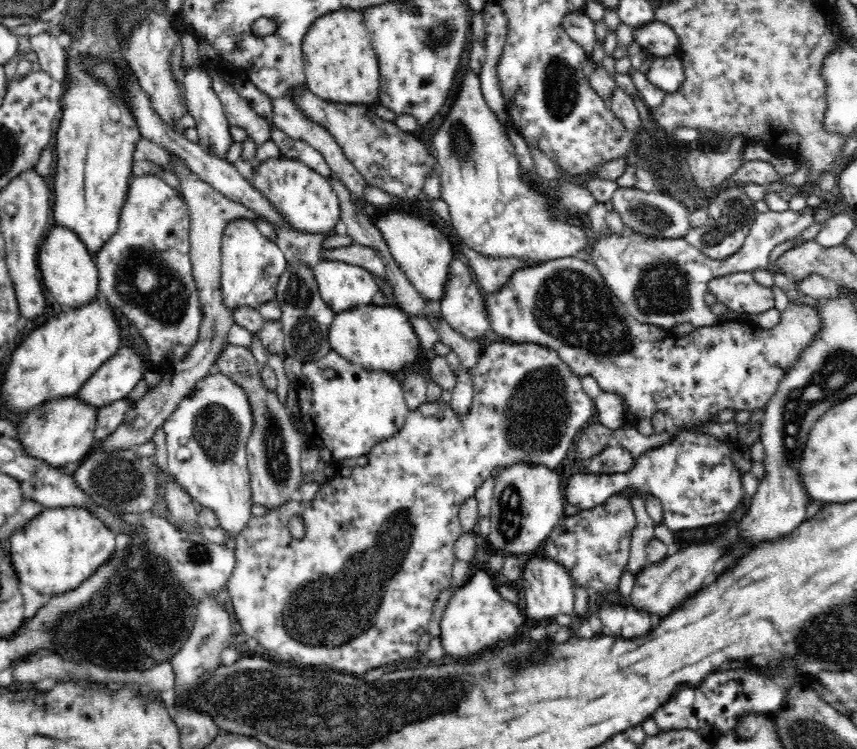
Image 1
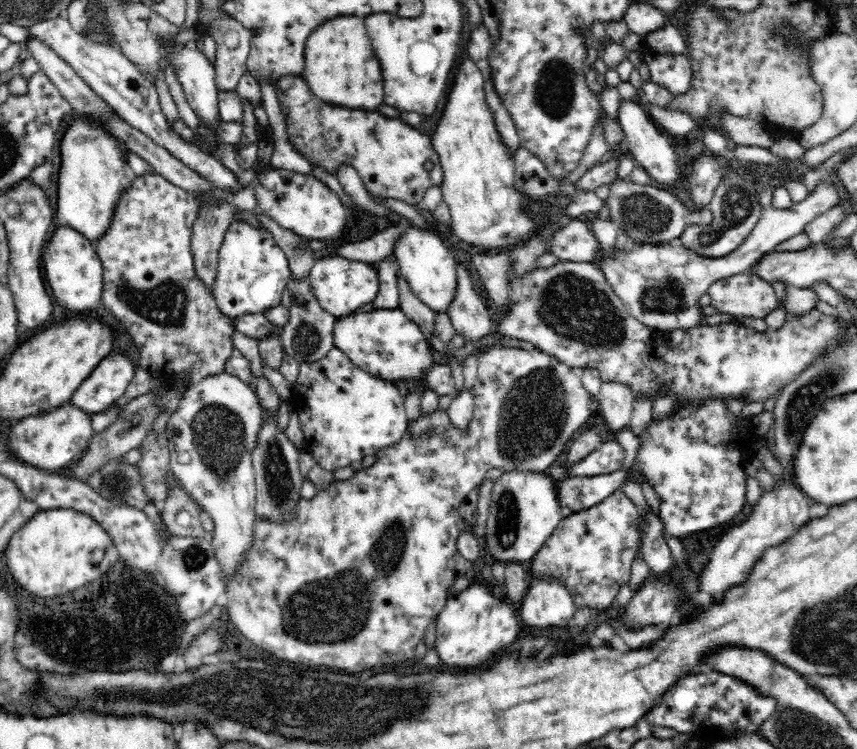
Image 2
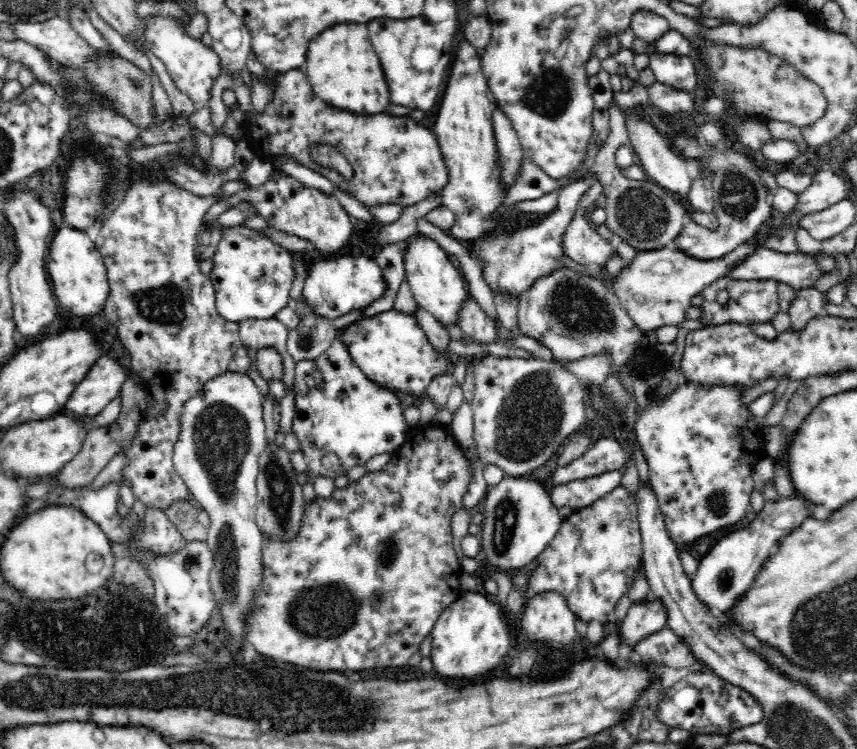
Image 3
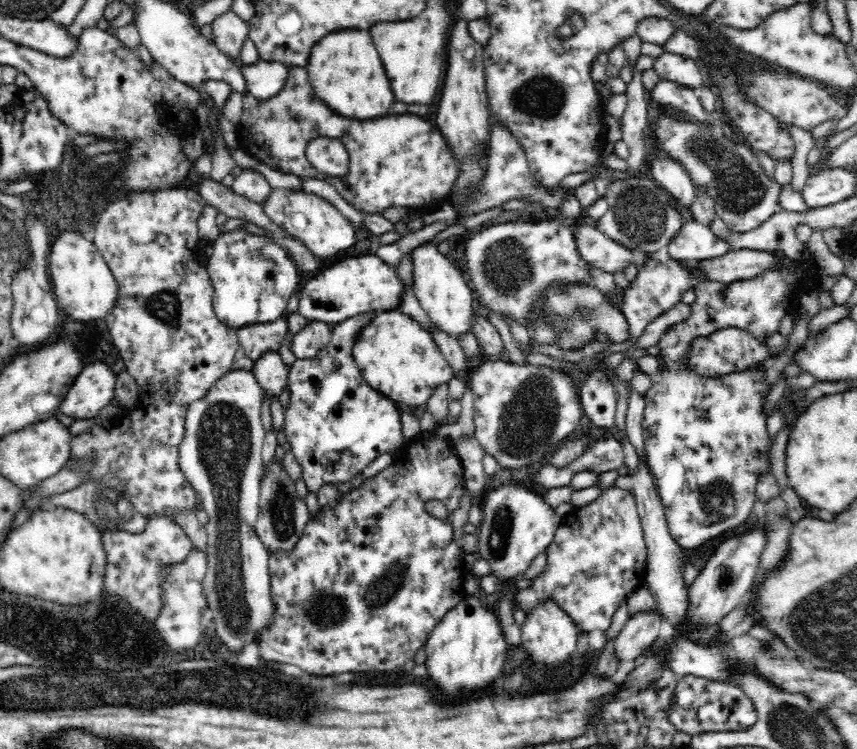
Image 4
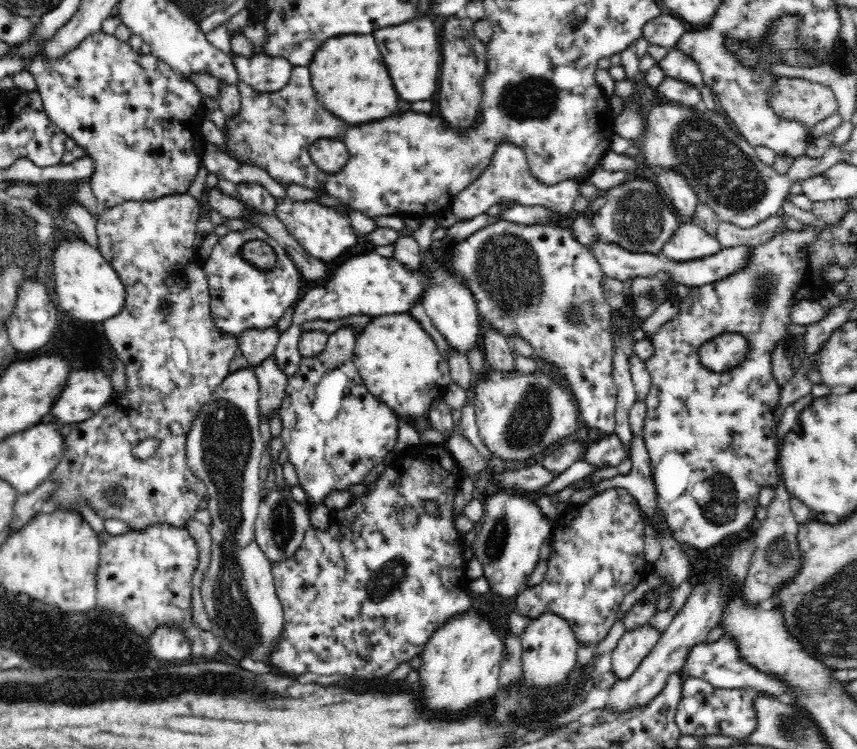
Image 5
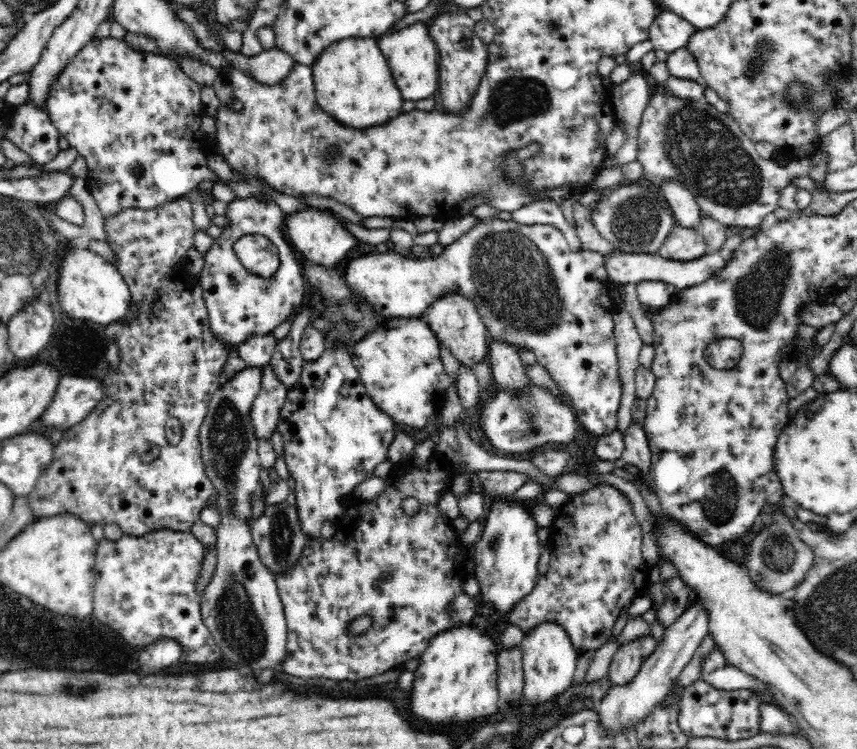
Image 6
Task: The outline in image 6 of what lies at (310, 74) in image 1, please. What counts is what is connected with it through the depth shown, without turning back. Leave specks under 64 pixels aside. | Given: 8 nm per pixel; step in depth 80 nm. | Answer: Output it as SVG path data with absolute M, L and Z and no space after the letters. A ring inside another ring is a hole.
M374 37L338 40L311 65L318 104L347 127L370 128L402 112L402 96Z

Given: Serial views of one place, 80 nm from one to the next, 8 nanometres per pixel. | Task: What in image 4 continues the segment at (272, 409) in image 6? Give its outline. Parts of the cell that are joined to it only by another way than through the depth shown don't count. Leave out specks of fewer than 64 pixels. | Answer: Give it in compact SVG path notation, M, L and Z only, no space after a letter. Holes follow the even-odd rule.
M265 352L254 361L251 370L262 387L263 394L274 396L280 394L287 384L289 371L282 357L276 352Z

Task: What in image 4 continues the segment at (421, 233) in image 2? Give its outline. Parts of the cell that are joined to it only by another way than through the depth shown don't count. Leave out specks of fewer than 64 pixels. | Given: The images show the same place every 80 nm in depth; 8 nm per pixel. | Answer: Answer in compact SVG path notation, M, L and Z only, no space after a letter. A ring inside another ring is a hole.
M428 242L410 252L412 256L413 293L428 314L432 324L439 330L456 338L471 330L473 318L474 292L468 286L462 272L454 266L448 257L438 250L438 243Z

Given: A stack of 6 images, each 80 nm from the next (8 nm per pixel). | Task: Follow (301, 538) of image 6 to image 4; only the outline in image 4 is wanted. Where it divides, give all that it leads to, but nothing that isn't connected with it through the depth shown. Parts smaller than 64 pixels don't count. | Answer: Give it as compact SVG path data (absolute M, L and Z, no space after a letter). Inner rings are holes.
M276 456L272 459L270 464L264 467L260 480L259 512L255 522L255 531L267 549L269 548L272 552L274 550L287 551L296 546L298 538L302 536L310 511L304 503L304 497L302 498L296 491L295 480L284 469L282 460L276 461Z

